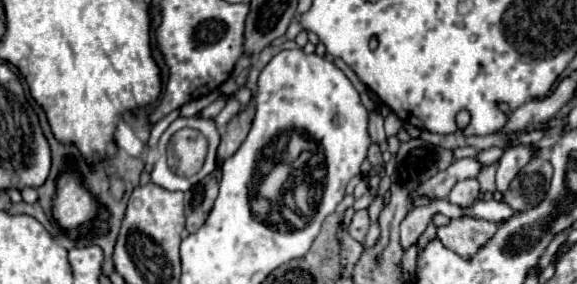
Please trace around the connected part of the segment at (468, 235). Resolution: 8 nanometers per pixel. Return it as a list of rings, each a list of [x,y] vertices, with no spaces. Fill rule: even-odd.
[[[459,217],[451,219],[449,225],[437,229],[437,237],[445,247],[451,247],[461,257],[471,257],[481,245],[485,245],[497,231],[497,223],[477,219],[477,217]]]

